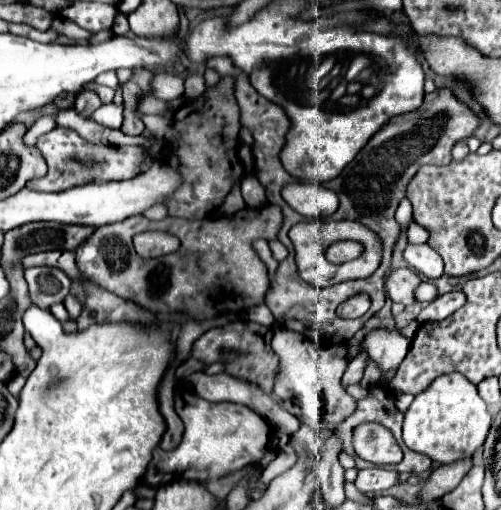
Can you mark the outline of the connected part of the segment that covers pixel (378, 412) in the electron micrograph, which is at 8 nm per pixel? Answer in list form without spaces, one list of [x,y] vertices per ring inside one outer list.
[[[375,384],[369,388],[369,394],[367,398],[361,398],[357,400],[357,410],[347,416],[339,426],[335,426],[335,434],[339,436],[341,444],[343,444],[343,450],[353,458],[355,458],[355,464],[357,468],[367,468],[367,462],[361,460],[359,456],[355,456],[353,452],[353,446],[351,446],[351,430],[355,426],[359,426],[361,422],[367,422],[367,420],[375,420],[375,422],[381,422],[383,426],[391,428],[391,432],[395,434],[397,442],[401,442],[401,424],[403,424],[403,412],[399,412],[395,408],[395,394],[393,390],[385,384]]]

